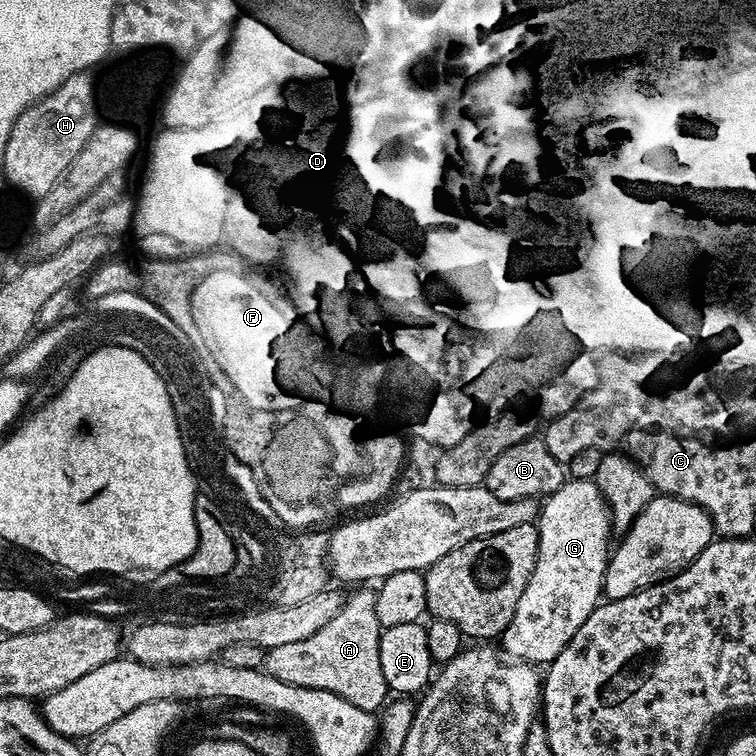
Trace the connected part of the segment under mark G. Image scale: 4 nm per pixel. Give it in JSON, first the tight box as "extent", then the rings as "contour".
{"extent":[502,479,610,666],"contour":[[[565,479],[564,485],[543,501],[538,531],[540,545],[534,574],[530,574],[522,598],[518,598],[518,610],[506,626],[502,643],[503,651],[508,651],[513,661],[547,666],[578,634],[578,626],[590,618],[602,600],[604,571],[610,559],[610,517],[596,481]]]}

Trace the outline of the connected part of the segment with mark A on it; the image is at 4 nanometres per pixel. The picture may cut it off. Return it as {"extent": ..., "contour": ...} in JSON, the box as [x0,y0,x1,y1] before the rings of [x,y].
{"extent":[266,591,390,712],"contour":[[[375,591],[356,592],[345,599],[342,610],[338,610],[318,634],[310,634],[310,638],[302,638],[302,642],[267,649],[266,671],[282,682],[330,690],[362,710],[376,712],[385,707],[390,696],[386,678],[382,678],[382,662],[378,658],[381,631]]]}

